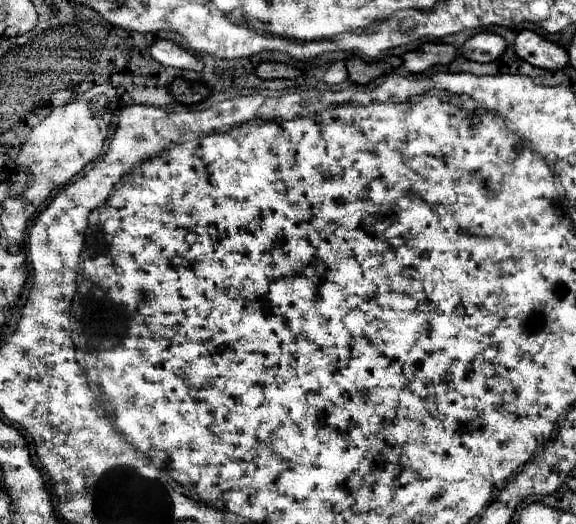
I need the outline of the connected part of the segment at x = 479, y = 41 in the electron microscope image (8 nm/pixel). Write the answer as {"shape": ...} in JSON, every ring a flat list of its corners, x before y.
{"shape":[[478,33,474,37,470,37,464,47,462,47,462,55,468,61,478,61,478,63,490,63,496,61,506,49,506,41,496,35,496,33]]}

